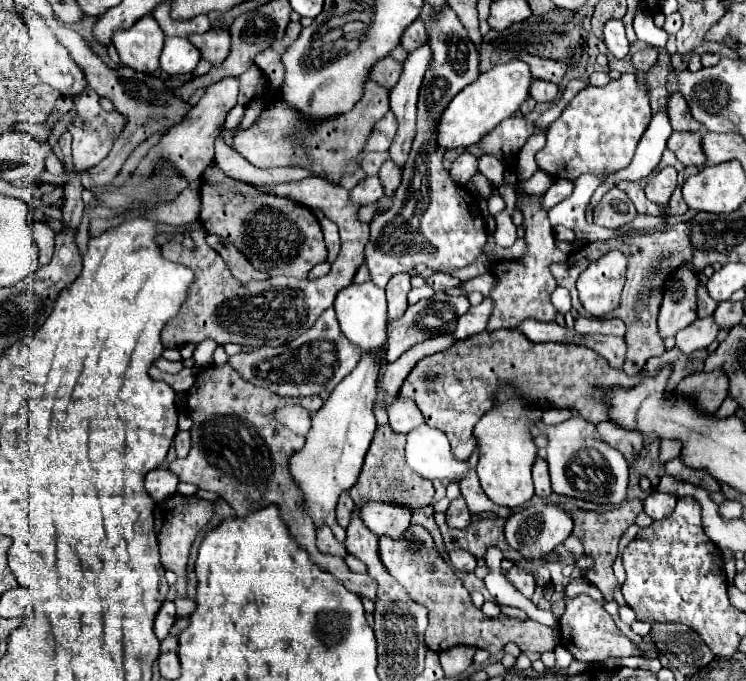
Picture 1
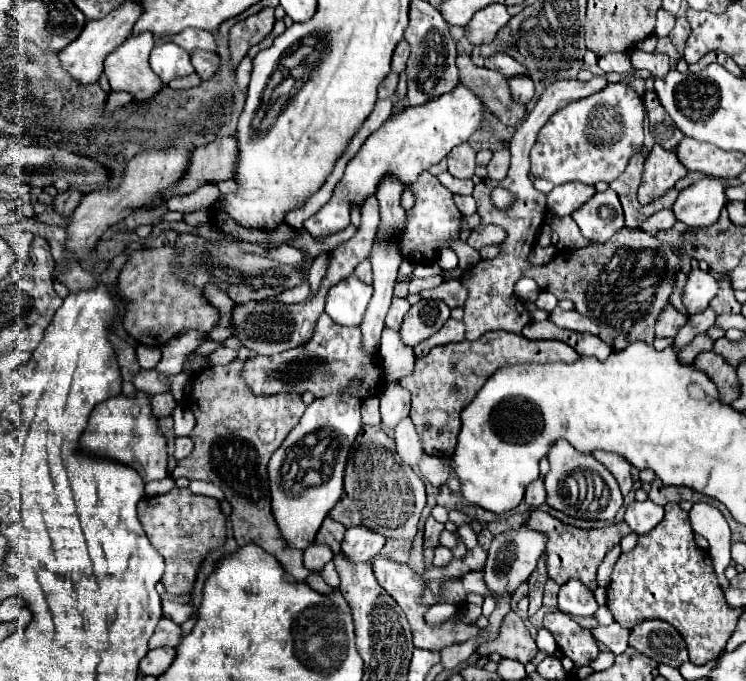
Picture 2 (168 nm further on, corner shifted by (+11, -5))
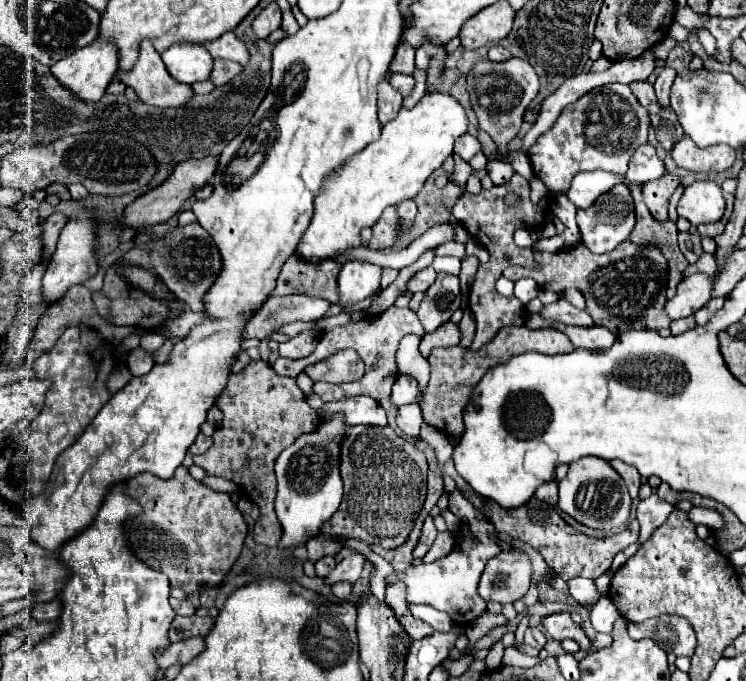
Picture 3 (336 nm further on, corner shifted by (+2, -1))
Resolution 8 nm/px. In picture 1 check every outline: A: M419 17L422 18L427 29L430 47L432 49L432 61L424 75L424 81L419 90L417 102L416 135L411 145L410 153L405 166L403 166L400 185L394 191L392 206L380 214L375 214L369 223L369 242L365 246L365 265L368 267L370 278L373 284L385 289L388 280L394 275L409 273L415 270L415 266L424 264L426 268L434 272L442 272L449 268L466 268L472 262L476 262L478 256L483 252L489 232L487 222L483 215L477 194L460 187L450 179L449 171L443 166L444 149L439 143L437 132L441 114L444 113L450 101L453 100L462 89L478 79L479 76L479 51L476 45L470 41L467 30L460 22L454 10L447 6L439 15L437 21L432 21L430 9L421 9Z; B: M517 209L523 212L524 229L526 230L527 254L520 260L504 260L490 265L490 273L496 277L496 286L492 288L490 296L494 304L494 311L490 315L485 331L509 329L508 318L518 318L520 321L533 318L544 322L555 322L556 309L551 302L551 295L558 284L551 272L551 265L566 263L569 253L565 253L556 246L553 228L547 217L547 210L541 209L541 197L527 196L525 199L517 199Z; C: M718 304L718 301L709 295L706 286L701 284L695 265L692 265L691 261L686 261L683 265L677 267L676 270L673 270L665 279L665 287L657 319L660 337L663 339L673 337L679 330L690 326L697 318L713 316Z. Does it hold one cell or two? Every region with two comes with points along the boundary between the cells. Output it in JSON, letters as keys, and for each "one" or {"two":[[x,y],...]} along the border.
{"A":"one","B":"one","C":{"two":[[700,283],[696,289],[697,317]]}}

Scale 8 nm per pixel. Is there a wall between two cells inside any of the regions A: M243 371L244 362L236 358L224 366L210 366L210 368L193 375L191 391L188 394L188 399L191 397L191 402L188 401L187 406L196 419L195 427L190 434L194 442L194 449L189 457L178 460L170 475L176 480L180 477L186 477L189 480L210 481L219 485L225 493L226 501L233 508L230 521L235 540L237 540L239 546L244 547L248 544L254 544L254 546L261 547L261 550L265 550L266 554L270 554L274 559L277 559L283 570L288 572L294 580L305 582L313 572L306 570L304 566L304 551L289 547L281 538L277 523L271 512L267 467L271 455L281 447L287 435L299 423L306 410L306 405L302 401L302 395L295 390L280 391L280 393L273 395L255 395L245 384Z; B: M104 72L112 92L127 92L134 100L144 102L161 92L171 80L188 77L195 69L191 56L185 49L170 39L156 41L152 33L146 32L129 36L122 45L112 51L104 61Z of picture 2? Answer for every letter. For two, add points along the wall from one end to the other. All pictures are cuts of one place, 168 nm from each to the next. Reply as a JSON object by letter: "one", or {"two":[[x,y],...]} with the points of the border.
{"A":"one","B":{"two":[[157,41],[150,51],[149,65],[164,85]]}}

